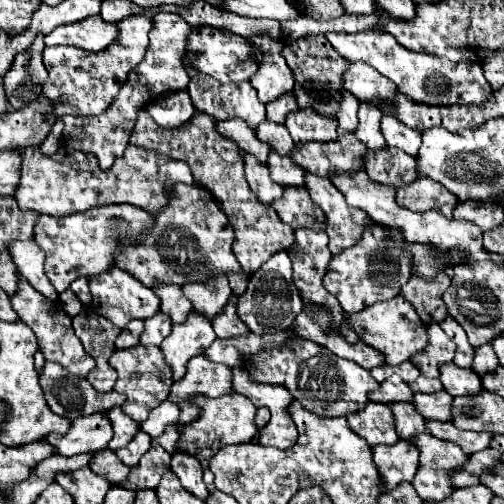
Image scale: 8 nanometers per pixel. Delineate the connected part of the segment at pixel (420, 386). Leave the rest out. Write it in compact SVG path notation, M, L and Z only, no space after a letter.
M419 376L415 382L409 382L409 388L413 392L439 392L439 390L443 390L443 386L439 384L439 380L425 378L425 376Z

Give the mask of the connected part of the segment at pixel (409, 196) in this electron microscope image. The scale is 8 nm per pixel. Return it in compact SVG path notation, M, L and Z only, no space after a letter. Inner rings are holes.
M417 178L411 184L397 188L397 204L411 212L427 212L437 210L447 218L453 218L453 208L457 204L457 196L447 192L443 184Z

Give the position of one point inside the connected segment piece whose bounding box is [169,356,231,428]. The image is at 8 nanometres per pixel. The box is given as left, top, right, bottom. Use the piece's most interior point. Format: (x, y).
(203, 378)

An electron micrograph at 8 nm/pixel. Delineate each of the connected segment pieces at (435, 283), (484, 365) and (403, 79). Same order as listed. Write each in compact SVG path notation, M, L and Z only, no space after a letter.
M439 272L431 282L411 276L411 280L403 286L403 296L413 304L413 308L419 312L419 318L425 324L445 320L447 308L443 304L443 292L451 285L451 279L445 272Z
M483 344L479 348L475 348L475 358L471 364L471 370L477 372L479 376L483 376L483 372L493 372L497 368L497 356L495 350L491 348L491 344Z
M363 30L355 34L327 34L331 46L349 62L363 60L373 66L379 74L389 78L397 90L411 96L415 102L423 104L481 104L491 96L491 86L487 84L479 64L469 62L447 62L445 58L427 56L403 48L391 34L383 30Z

